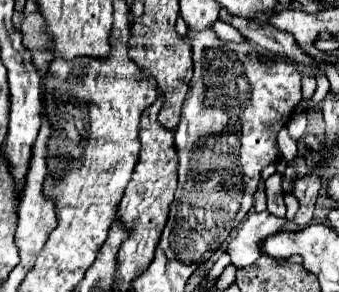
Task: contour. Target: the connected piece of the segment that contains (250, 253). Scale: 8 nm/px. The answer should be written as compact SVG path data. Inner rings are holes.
M251 212L239 228L237 236L227 246L231 264L235 264L235 268L253 264L261 256L261 238L277 234L277 230L283 230L287 222L287 218L277 218L273 214Z

